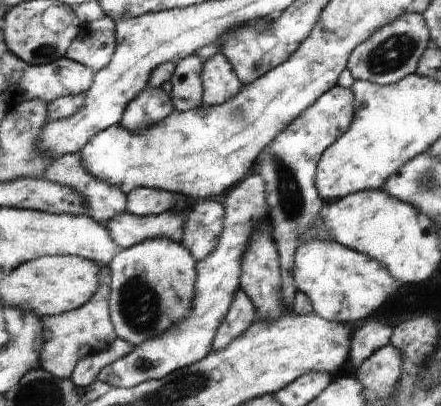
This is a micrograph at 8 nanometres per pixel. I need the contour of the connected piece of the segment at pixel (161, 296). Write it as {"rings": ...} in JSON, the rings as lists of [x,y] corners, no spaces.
{"rings":[[[168,238],[144,240],[123,248],[114,256],[108,265],[111,269],[109,309],[118,339],[105,352],[91,352],[81,357],[70,377],[72,383],[78,387],[88,387],[106,365],[126,357],[146,340],[161,336],[186,320],[196,297],[196,263],[189,249]]]}

